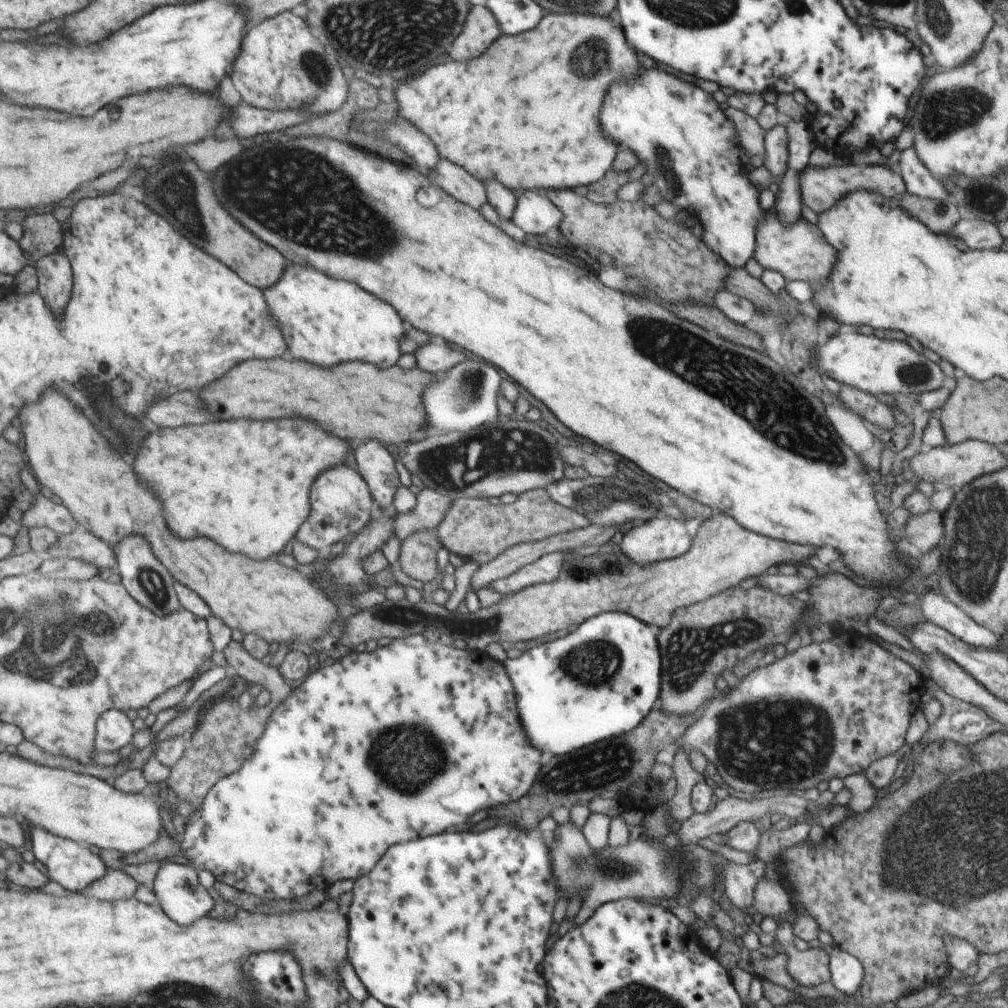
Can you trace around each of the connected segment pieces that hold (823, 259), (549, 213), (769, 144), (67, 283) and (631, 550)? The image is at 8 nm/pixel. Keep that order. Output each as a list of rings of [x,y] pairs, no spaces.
[[[772,208],[765,212],[765,222],[758,227],[757,240],[756,240],[756,254],[754,259],[761,265],[762,268],[774,270],[779,272],[786,281],[803,281],[808,282],[810,285],[816,285],[817,283],[825,282],[829,280],[829,276],[832,275],[831,262],[831,246],[825,244],[823,240],[824,235],[821,234],[820,228],[817,228],[813,224],[807,222],[807,220],[801,217],[795,224],[786,227],[785,224],[779,224],[777,219],[774,219],[772,215]]]
[[[518,191],[515,194],[515,210],[511,221],[525,234],[551,237],[561,222],[561,212],[555,208],[543,192]]]
[[[777,124],[770,130],[764,131],[764,134],[763,166],[772,174],[773,180],[768,189],[775,196],[777,181],[783,175],[783,169],[785,169],[785,163],[787,163],[787,134],[785,134],[785,128],[781,124]]]
[[[63,250],[44,253],[36,264],[37,290],[51,308],[51,312],[63,316],[71,302],[73,292],[73,269]]]
[[[659,515],[632,526],[621,539],[619,549],[633,564],[651,564],[683,555],[693,542],[693,536],[685,530],[684,519],[673,520]]]

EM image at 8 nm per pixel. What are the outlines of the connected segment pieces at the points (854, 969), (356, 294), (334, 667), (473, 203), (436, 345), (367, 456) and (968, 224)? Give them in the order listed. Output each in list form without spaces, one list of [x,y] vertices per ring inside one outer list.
[[[839,948],[828,951],[827,960],[831,984],[842,996],[851,996],[862,988],[865,973],[863,962],[856,956]]]
[[[289,264],[285,276],[263,293],[273,318],[288,340],[290,357],[321,368],[340,367],[349,362],[363,362],[382,369],[395,366],[402,354],[399,340],[407,326],[390,304],[361,290],[357,284],[335,280],[313,266]]]
[[[423,635],[391,639],[387,646],[377,646],[371,653],[350,650],[340,661],[335,661],[330,666],[322,664],[320,669],[293,689],[285,702],[275,709],[265,736],[259,740],[255,754],[245,762],[245,766],[237,774],[227,776],[212,788],[205,804],[190,817],[181,843],[182,854],[189,859],[189,864],[195,870],[207,870],[219,882],[235,886],[249,894],[257,894],[259,898],[291,900],[307,896],[313,890],[327,890],[339,880],[353,880],[361,874],[367,874],[391,844],[405,842],[415,836],[435,834],[447,828],[459,828],[471,814],[481,808],[501,808],[505,806],[505,802],[513,802],[515,798],[527,795],[544,760],[542,754],[539,758],[539,752],[527,746],[523,740],[519,722],[515,720],[517,714],[511,686],[513,682],[508,670],[489,657],[484,650],[459,649],[438,641],[427,642]]]
[[[438,158],[431,177],[430,180],[439,188],[444,189],[449,196],[471,208],[479,211],[483,204],[487,204],[482,182],[467,174],[465,170],[461,170],[461,166],[449,164],[444,158]]]
[[[429,340],[423,346],[415,346],[412,351],[417,362],[417,367],[423,372],[442,373],[447,372],[449,368],[453,368],[455,364],[461,364],[467,358],[463,358],[463,354],[451,348],[443,348],[443,342],[437,340]]]
[[[375,440],[357,443],[353,454],[357,472],[367,484],[377,510],[385,511],[392,506],[393,495],[399,488],[395,460],[389,450]]]
[[[959,219],[951,230],[951,236],[959,236],[967,248],[977,250],[999,249],[1006,244],[995,223],[979,219]]]

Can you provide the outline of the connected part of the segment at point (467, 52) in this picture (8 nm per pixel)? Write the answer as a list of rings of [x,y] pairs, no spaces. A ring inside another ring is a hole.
[[[484,4],[472,5],[460,35],[449,48],[449,58],[457,62],[476,59],[500,38],[500,26],[496,17]]]

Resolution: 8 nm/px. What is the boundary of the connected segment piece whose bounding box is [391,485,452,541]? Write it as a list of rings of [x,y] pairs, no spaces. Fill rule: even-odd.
[[[432,485],[425,486],[416,495],[415,506],[408,514],[399,514],[395,511],[395,518],[391,520],[393,532],[402,541],[419,530],[433,530],[441,522],[444,513],[447,512],[452,499],[444,495],[440,489]]]

